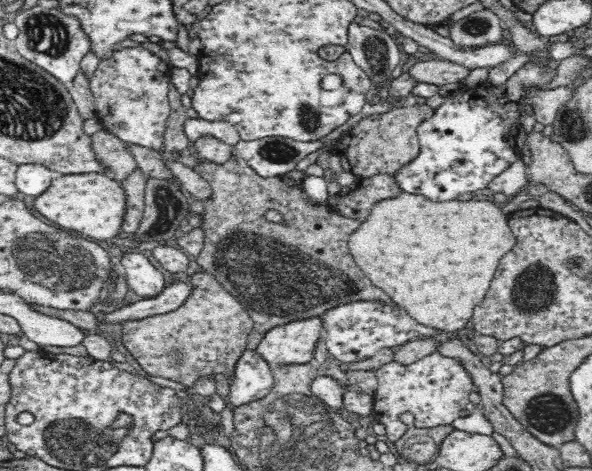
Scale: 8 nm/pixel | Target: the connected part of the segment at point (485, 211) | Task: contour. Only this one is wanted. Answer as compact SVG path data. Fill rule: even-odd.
M402 192L373 205L368 217L351 233L349 250L370 283L386 292L394 305L413 320L438 331L458 331L471 321L474 307L484 299L500 257L517 242L508 218L497 204L487 200L436 203Z

